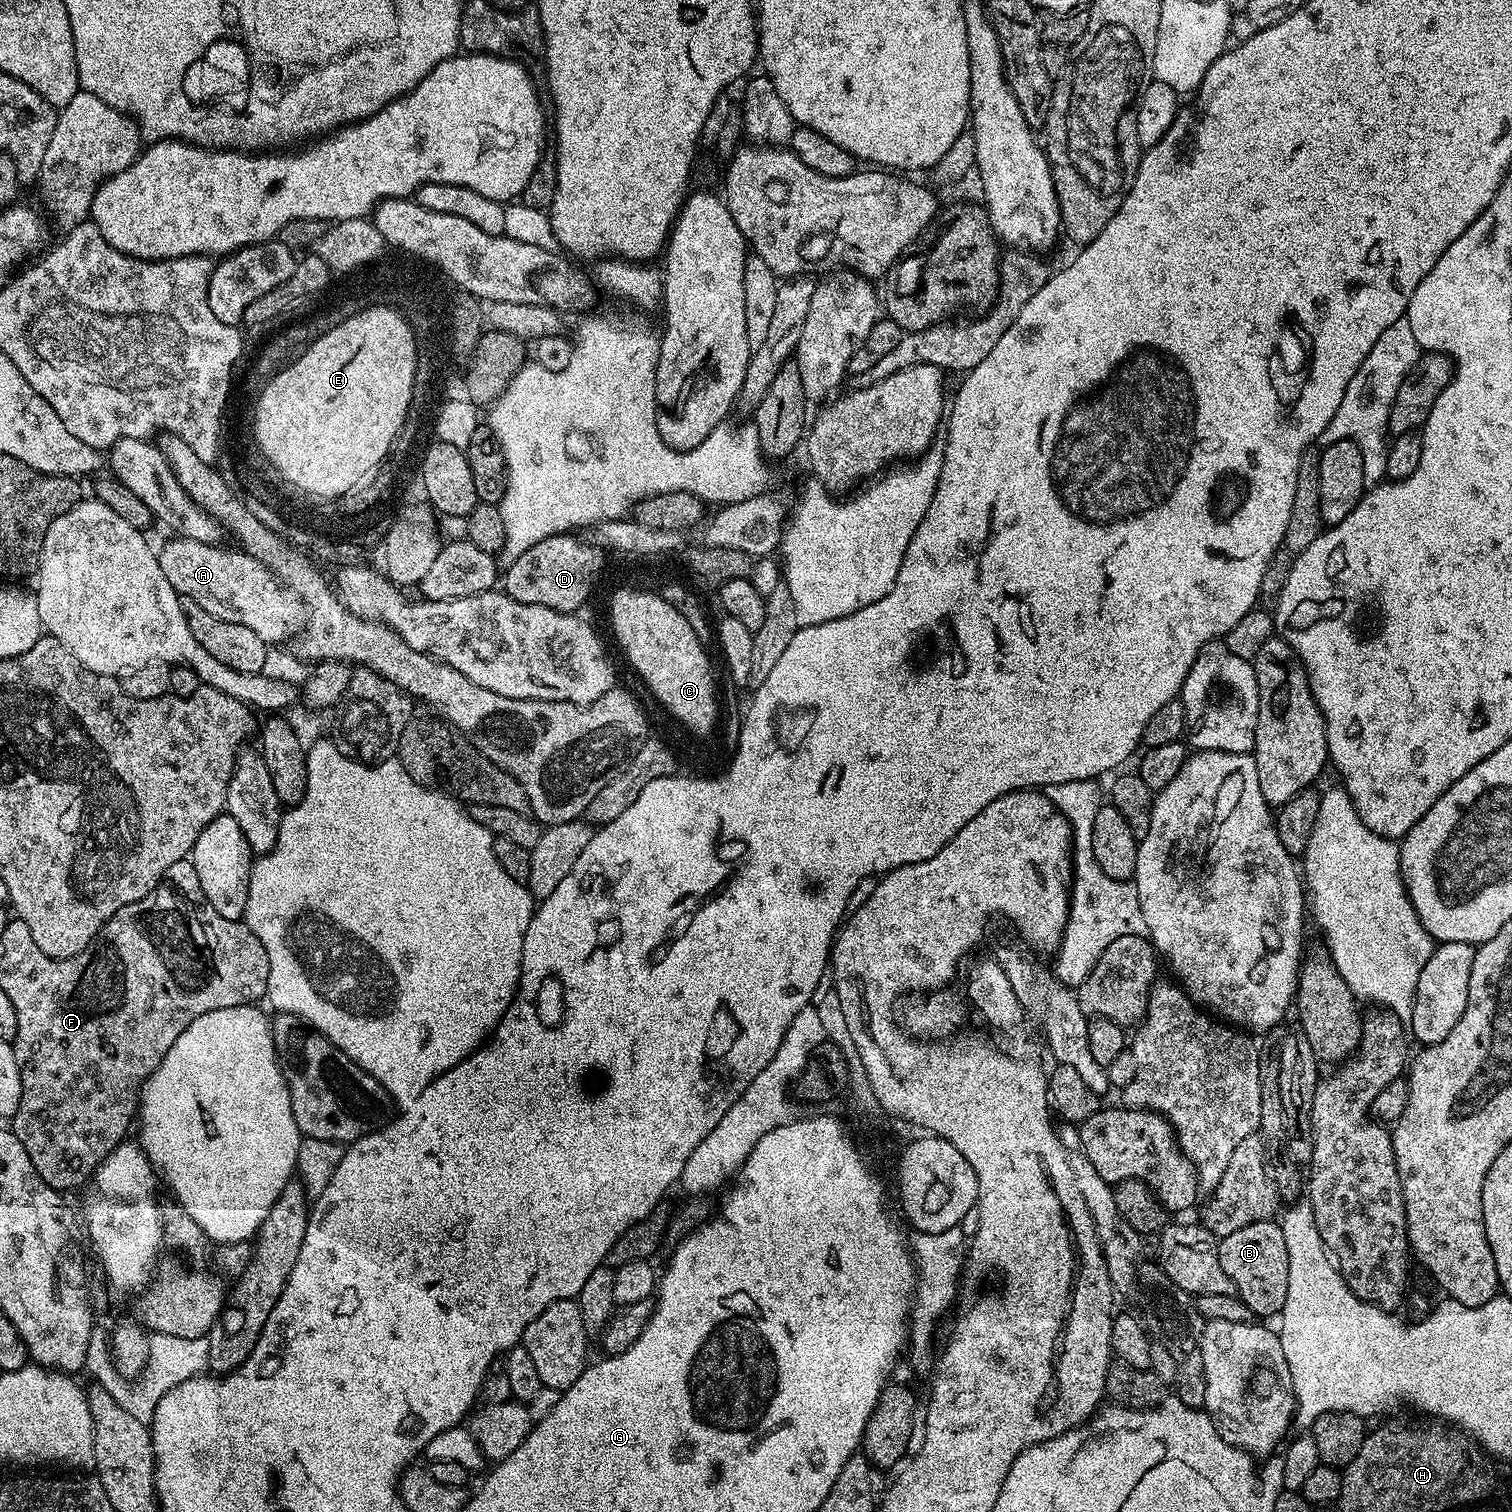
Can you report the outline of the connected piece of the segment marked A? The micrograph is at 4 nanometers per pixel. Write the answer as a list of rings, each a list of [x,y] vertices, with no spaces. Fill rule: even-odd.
[[[182,536],[170,539],[158,548],[158,559],[166,582],[170,582],[177,596],[198,602],[198,606],[202,606],[206,614],[214,614],[214,618],[247,626],[269,646],[280,644],[292,635],[295,637],[305,627],[304,601],[295,591],[286,592],[268,565],[243,550],[227,552],[220,544],[207,544]]]

